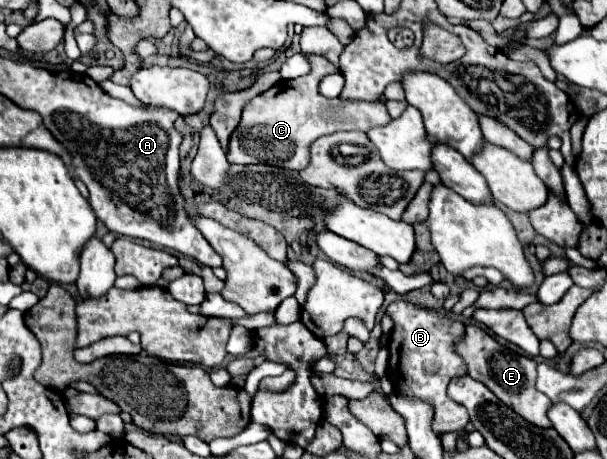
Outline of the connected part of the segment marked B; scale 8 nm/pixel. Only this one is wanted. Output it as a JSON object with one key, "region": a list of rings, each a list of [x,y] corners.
{"region":[[[402,300],[392,302],[386,308],[386,314],[394,322],[388,340],[390,360],[386,372],[388,380],[394,386],[394,392],[430,404],[434,408],[432,430],[437,435],[464,430],[468,424],[468,412],[464,406],[452,402],[446,394],[446,388],[452,378],[468,374],[466,362],[456,352],[456,344],[464,338],[464,324],[458,320],[440,318],[436,312],[422,310]]]}

